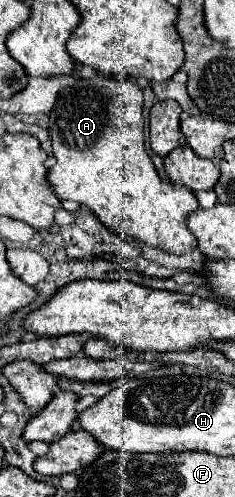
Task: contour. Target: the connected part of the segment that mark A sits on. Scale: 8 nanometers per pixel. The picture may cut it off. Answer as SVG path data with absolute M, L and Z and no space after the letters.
M101 74L81 78L73 86L61 90L55 108L49 114L49 134L53 140L55 164L47 174L59 200L73 200L81 208L93 212L99 222L119 236L161 248L169 254L187 254L197 246L195 236L187 228L187 216L199 208L197 198L185 186L163 182L143 146L143 92L135 82L113 80Z

